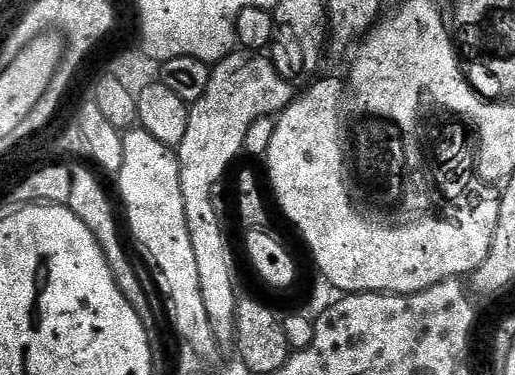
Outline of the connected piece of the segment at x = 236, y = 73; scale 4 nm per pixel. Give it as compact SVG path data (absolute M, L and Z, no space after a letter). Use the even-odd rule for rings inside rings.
M244 49L234 50L211 70L211 81L203 97L189 108L187 134L175 149L181 166L183 210L187 212L187 233L191 233L191 250L195 253L195 269L199 273L199 289L203 293L203 309L218 344L232 344L237 334L239 294L233 284L233 251L221 224L221 215L213 204L213 190L225 170L242 154L247 129L259 119L276 117L293 102L294 84L282 77L272 58Z

